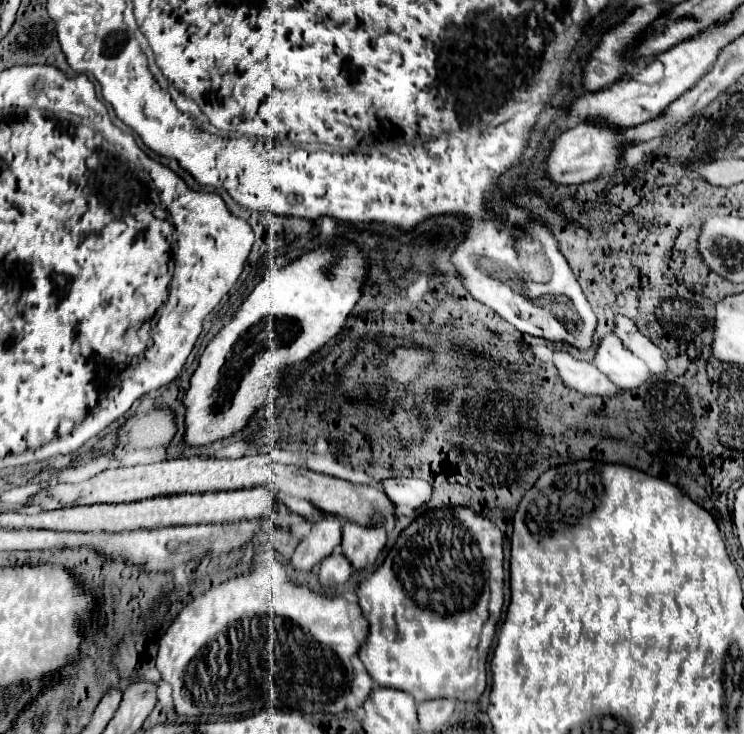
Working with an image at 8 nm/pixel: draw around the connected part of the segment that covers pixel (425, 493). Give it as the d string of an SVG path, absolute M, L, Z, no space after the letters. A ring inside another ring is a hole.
M394 477L384 479L382 489L386 497L402 509L424 509L430 501L432 487L422 479L406 479L406 477Z

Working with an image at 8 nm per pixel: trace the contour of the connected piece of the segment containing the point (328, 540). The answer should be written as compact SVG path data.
M326 515L326 519L320 519L312 525L310 533L298 543L292 565L300 571L312 571L324 557L328 557L338 545L340 545L340 533L342 533L342 521L334 515Z

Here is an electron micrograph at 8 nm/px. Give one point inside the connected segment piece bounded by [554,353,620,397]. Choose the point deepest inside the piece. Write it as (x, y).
(584, 377)

